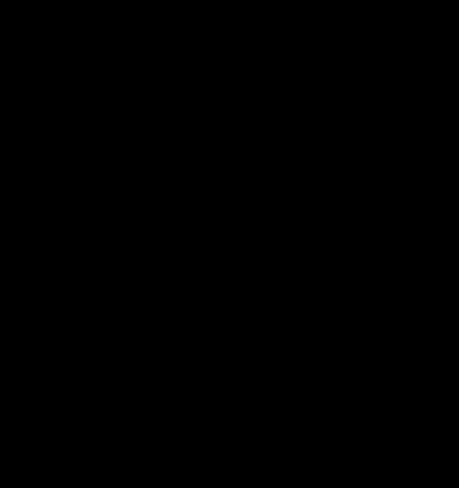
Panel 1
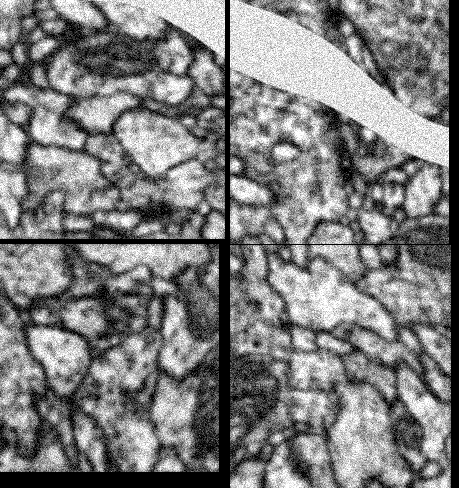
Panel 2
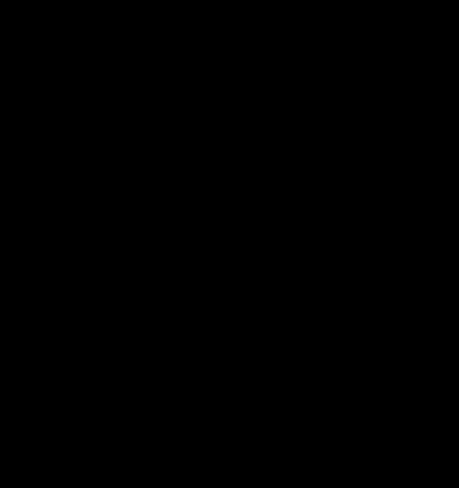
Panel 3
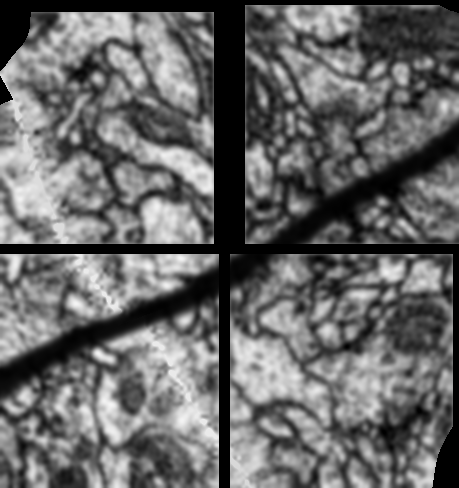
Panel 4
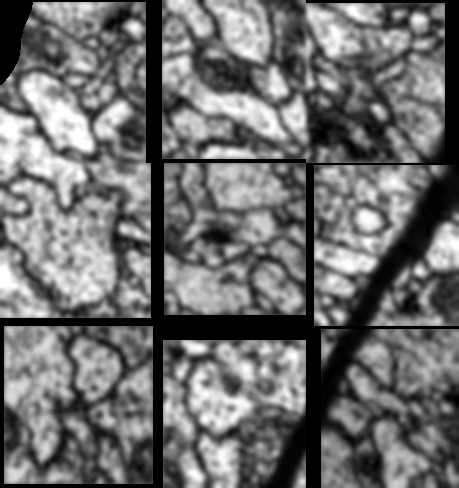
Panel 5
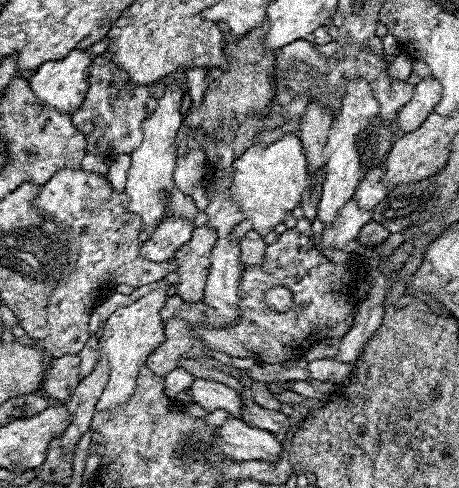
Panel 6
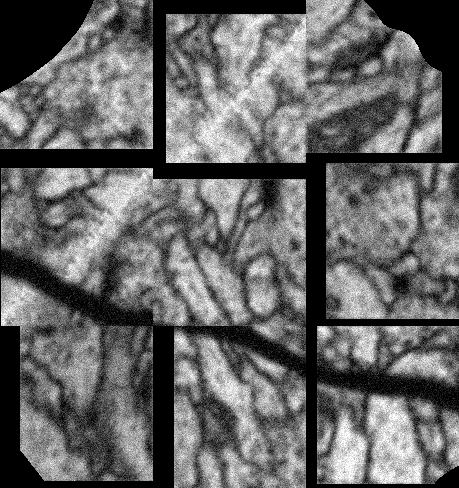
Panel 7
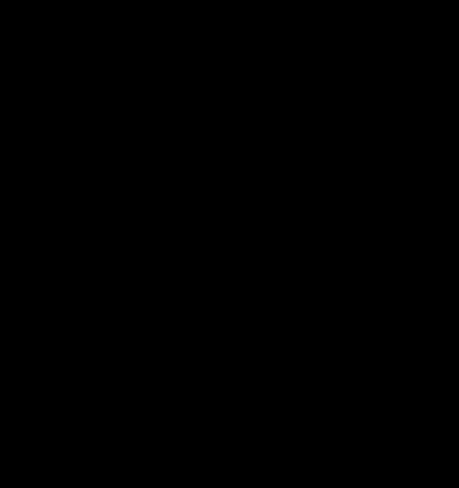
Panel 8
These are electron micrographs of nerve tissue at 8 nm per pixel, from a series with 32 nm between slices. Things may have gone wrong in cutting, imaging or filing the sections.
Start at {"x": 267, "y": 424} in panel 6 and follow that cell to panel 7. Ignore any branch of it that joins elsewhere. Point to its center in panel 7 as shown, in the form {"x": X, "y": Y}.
{"x": 55, "y": 215}

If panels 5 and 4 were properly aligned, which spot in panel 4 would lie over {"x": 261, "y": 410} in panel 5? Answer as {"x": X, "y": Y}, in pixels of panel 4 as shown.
{"x": 150, "y": 431}

